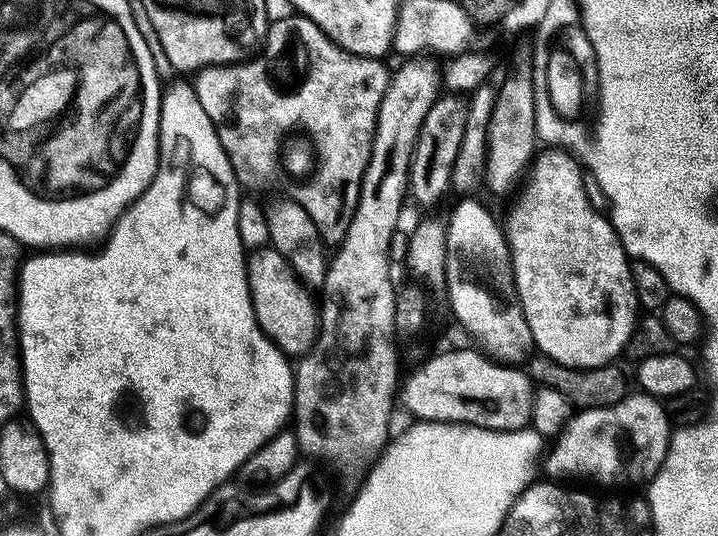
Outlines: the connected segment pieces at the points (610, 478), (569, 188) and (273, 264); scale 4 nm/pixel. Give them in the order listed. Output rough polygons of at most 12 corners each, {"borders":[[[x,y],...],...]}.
{"borders":[[[640,390],[577,411],[543,461],[552,478],[651,481],[674,431]],[[560,146],[506,220],[536,348],[612,364],[638,305],[630,257]],[[271,246],[247,257],[262,331],[289,358],[320,330],[309,285]]]}

